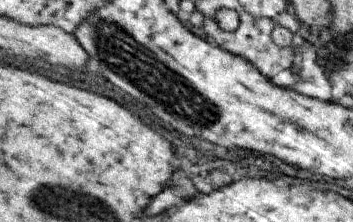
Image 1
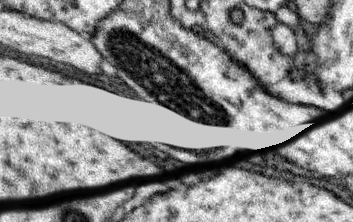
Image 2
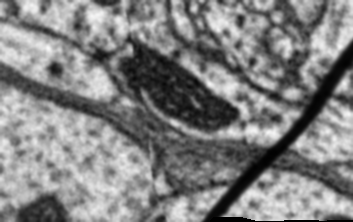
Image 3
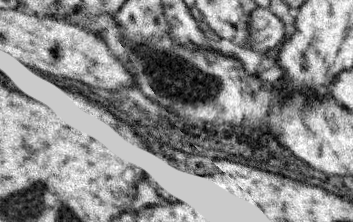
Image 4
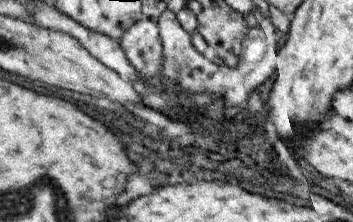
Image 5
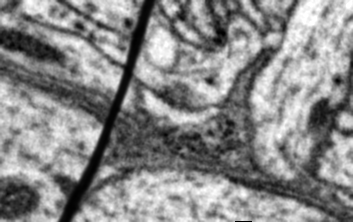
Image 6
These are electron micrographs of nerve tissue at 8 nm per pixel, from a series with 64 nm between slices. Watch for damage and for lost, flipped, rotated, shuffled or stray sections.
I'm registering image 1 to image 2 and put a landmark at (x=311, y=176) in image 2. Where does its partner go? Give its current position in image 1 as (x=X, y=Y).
(x=318, y=182)

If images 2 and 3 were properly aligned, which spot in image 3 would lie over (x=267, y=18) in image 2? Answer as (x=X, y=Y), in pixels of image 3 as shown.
(x=267, y=22)

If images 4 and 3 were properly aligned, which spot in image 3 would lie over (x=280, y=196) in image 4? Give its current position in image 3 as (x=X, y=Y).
(x=265, y=189)

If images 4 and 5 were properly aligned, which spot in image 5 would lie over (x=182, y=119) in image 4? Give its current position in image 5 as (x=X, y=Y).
(x=185, y=141)

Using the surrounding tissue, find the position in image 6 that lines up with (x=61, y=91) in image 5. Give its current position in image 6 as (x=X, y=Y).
(x=69, y=87)

